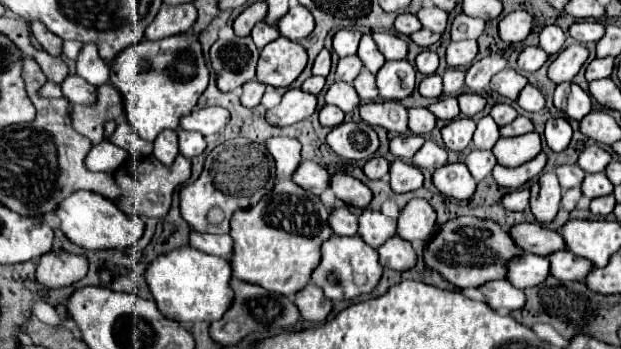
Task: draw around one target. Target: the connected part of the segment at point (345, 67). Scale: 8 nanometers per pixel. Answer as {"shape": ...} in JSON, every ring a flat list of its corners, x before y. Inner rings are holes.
{"shape":[[357,55,343,57,343,59,339,59,337,69,335,69,337,79,341,79,341,81,345,81,345,83,351,83,351,81,359,75,361,67,363,67,363,63,361,63,361,59,359,59]]}

